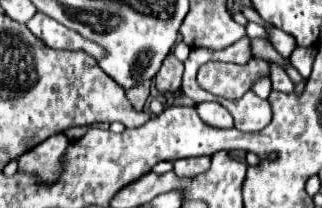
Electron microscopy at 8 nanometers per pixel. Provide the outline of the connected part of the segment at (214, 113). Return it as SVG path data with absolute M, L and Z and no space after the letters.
M203 102L203 104L199 104L197 114L207 126L220 129L228 129L234 126L231 114L219 102Z

